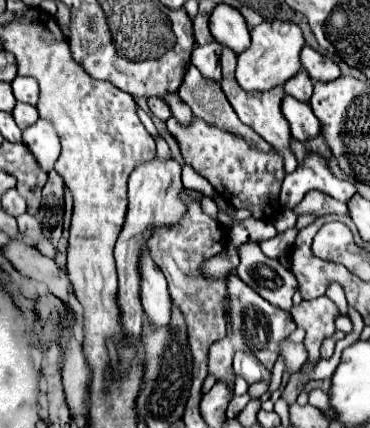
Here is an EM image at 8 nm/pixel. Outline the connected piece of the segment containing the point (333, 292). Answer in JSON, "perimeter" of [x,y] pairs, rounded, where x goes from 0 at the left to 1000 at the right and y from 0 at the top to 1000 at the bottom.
{"perimeter":[[[889,664],[878,692],[889,692],[916,720],[927,734],[938,734],[938,701],[932,701],[932,682],[916,673],[916,664]]]}

